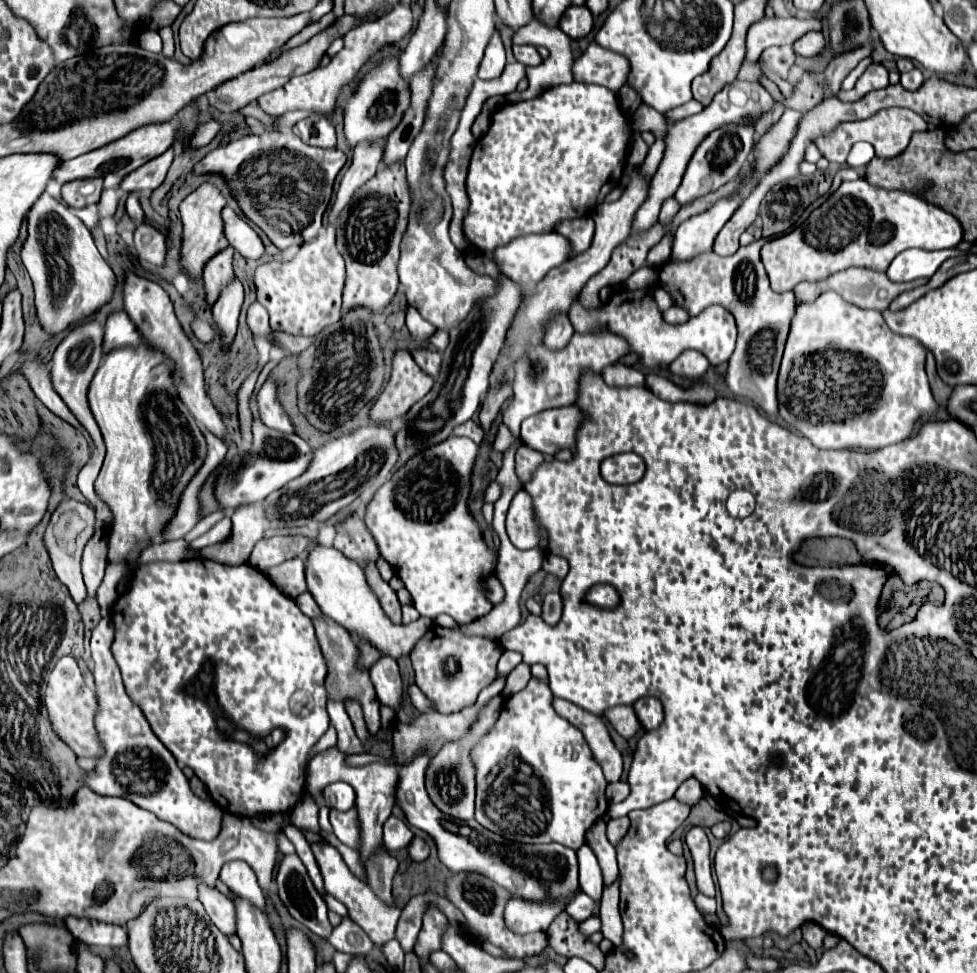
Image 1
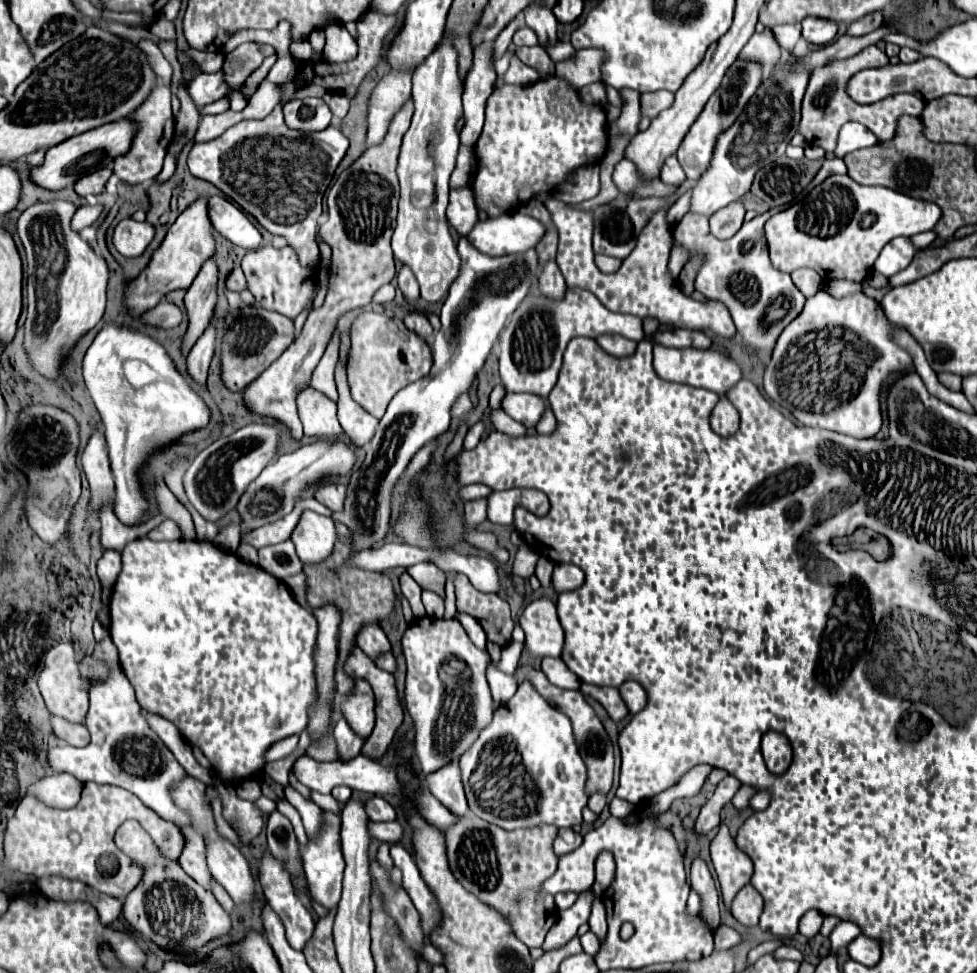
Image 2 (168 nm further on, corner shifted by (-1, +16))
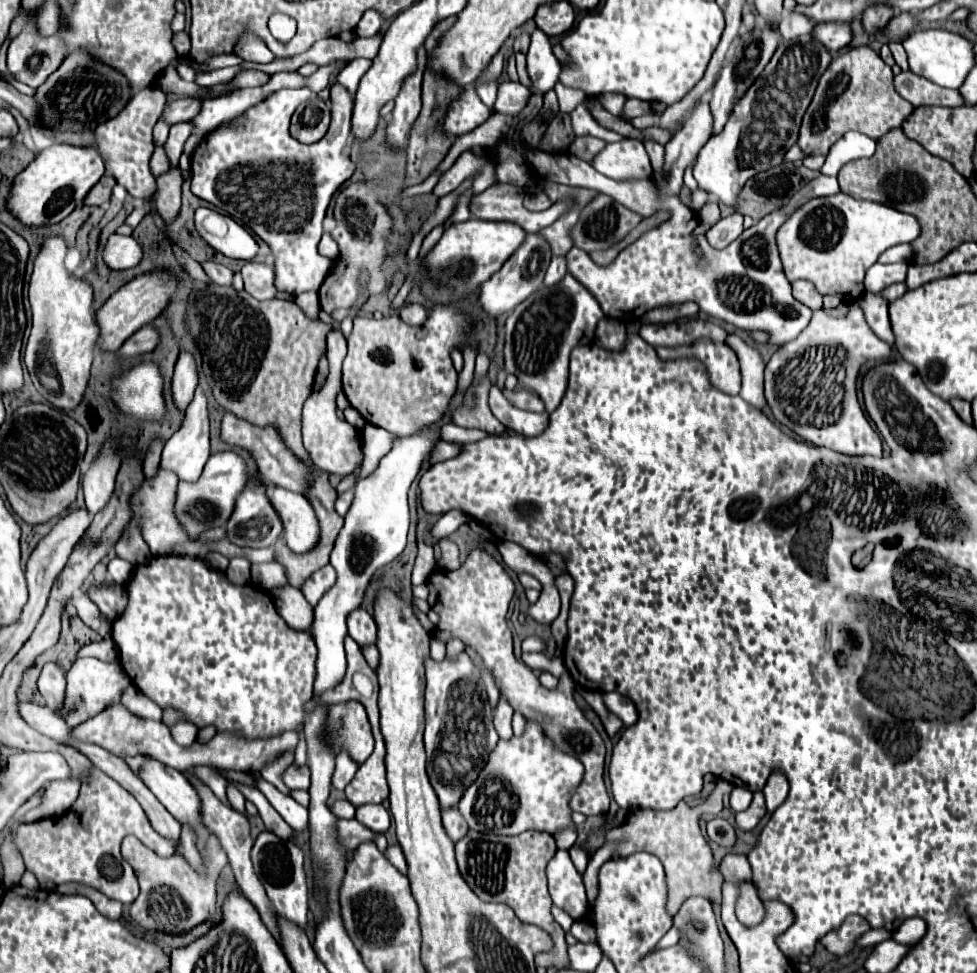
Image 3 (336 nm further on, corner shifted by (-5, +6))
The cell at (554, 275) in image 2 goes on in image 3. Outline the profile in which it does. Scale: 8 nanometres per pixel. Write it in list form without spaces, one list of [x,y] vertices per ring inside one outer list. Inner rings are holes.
[[[554,256],[550,266],[548,266],[548,272],[546,272],[546,278],[544,278],[544,284],[550,288],[550,286],[556,286],[558,282],[562,282],[562,278],[566,276],[566,260],[562,256]]]

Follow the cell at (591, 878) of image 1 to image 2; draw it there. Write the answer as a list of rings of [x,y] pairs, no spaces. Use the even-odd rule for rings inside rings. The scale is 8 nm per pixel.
[[[596,900],[594,902],[594,906],[592,906],[592,914],[590,914],[590,920],[588,920],[588,926],[590,926],[590,930],[598,936],[598,940],[600,940],[600,944],[604,942],[604,938],[606,938],[606,910],[604,910],[604,904],[602,904],[602,900]]]

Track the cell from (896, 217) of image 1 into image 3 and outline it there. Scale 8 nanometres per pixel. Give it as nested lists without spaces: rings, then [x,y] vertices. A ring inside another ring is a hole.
[[[838,192],[830,198],[814,198],[800,206],[778,230],[776,242],[780,250],[780,258],[784,264],[784,274],[790,282],[794,280],[810,280],[818,288],[820,294],[838,294],[844,302],[856,302],[864,294],[864,276],[866,270],[876,264],[880,254],[896,244],[914,242],[918,234],[922,232],[922,226],[918,218],[904,214],[900,210],[894,210],[890,206],[884,206],[880,202],[870,200],[856,200],[844,192]]]

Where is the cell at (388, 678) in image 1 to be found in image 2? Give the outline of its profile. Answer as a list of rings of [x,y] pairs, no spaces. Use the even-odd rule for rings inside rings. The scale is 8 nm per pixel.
[[[366,624],[364,628],[360,628],[358,634],[356,634],[356,640],[358,640],[358,646],[370,658],[376,658],[378,654],[390,650],[390,642],[388,642],[384,630],[378,624]]]

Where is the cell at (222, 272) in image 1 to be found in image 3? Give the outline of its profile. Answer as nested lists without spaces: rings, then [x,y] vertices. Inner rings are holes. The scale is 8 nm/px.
[[[180,352],[172,378],[172,396],[174,396],[174,404],[180,410],[186,410],[186,406],[190,404],[196,384],[198,384],[196,360],[190,352]]]

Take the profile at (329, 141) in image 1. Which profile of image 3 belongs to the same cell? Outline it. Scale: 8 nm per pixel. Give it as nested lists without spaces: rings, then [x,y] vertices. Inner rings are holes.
[[[312,96],[304,106],[300,106],[292,116],[290,134],[302,142],[312,144],[318,142],[330,126],[330,108],[320,98]]]

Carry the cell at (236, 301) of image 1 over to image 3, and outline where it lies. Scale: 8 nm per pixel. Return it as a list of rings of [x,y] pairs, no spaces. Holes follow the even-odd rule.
[[[198,386],[194,392],[192,402],[186,408],[186,420],[182,428],[164,444],[162,450],[162,462],[160,466],[166,470],[172,470],[180,480],[184,482],[194,482],[200,478],[200,472],[210,456],[210,420],[208,420],[208,400]]]

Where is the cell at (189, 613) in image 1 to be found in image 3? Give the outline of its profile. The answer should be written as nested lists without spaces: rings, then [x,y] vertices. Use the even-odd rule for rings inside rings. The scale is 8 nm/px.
[[[154,556],[144,564],[138,564],[134,576],[126,584],[128,590],[128,606],[126,610],[114,620],[112,624],[112,638],[120,652],[120,662],[134,686],[156,702],[162,710],[172,708],[182,714],[184,720],[192,722],[196,728],[216,726],[218,732],[236,732],[244,740],[258,740],[258,738],[272,738],[280,736],[282,732],[298,732],[304,724],[306,716],[306,702],[312,700],[312,684],[314,684],[314,662],[316,662],[316,646],[310,632],[298,632],[286,626],[284,618],[278,614],[274,598],[268,590],[258,584],[232,584],[220,570],[210,568],[202,558],[182,558],[182,556]]]

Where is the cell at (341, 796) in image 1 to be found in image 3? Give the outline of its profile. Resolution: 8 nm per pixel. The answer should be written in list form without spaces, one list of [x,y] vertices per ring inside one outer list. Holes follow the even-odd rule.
[[[336,800],[332,810],[338,818],[354,818],[354,812],[356,812],[356,808],[348,800]]]

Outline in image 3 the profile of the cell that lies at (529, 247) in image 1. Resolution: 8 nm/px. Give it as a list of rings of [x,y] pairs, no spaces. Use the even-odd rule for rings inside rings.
[[[470,218],[468,222],[450,224],[444,230],[440,242],[424,258],[428,270],[428,280],[424,282],[424,294],[440,304],[456,302],[458,298],[476,290],[494,272],[498,272],[502,264],[510,258],[510,254],[514,254],[522,246],[524,240],[526,232],[512,222],[486,222]]]

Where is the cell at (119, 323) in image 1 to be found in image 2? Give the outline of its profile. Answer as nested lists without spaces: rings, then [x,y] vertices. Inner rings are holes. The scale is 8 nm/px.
[[[116,324],[100,330],[88,348],[84,356],[84,380],[104,422],[106,446],[116,482],[114,512],[126,526],[140,524],[148,510],[148,502],[142,496],[142,488],[136,488],[140,486],[138,478],[132,476],[132,470],[124,468],[122,452],[134,452],[140,456],[138,446],[144,440],[172,436],[172,428],[178,428],[182,434],[204,428],[210,420],[210,410],[186,384],[162,344],[142,332],[132,332]]]

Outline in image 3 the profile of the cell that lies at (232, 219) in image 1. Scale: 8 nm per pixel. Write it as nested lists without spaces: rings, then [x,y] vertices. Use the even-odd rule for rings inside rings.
[[[198,208],[194,218],[200,236],[224,256],[252,260],[258,254],[258,242],[254,236],[230,216],[210,208]]]

